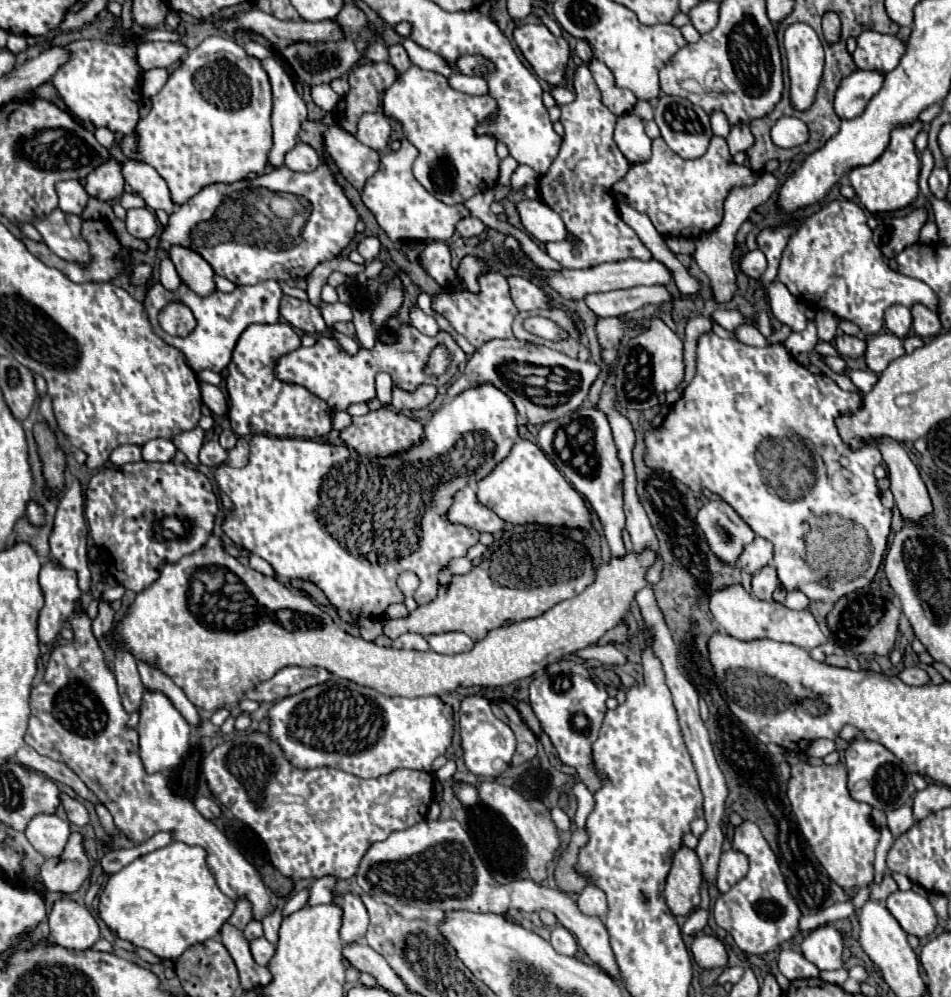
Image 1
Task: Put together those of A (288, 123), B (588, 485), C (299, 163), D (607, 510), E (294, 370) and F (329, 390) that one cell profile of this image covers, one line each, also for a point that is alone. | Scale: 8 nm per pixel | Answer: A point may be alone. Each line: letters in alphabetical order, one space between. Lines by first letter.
A
B D
C
E F

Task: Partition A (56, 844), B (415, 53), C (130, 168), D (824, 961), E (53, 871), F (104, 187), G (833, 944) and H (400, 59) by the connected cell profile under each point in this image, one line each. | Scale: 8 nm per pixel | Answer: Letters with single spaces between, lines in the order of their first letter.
A
B
C
D G
E
F
H

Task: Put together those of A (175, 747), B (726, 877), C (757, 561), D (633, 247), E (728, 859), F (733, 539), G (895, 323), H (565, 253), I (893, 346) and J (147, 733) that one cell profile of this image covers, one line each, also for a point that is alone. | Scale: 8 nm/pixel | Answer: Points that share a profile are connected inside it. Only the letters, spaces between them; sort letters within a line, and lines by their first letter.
A J
B E
C
D H
F
G
I

